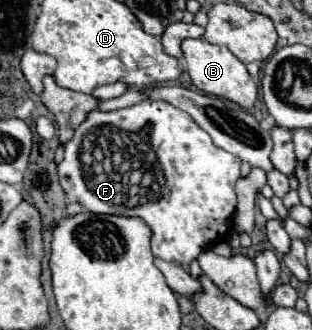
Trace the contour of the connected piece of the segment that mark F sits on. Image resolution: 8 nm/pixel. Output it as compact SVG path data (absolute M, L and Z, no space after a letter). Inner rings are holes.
M142 100L114 112L92 110L76 128L74 138L66 144L64 160L58 164L58 176L62 190L76 198L84 210L142 218L154 232L152 254L166 262L188 266L202 250L230 238L236 212L234 184L240 178L240 158L214 146L208 132L204 132L184 110L164 100ZM130 174L142 176L140 182L126 184Z

